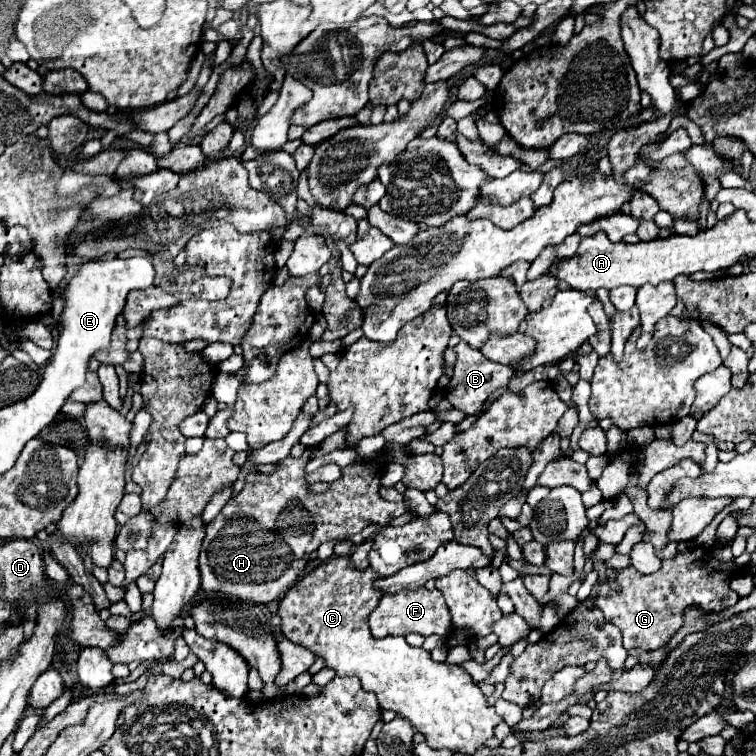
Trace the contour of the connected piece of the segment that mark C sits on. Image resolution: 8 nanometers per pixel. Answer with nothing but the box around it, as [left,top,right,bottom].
[277,557,501,755]

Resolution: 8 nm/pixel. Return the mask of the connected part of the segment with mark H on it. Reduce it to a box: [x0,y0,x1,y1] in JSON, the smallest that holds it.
[199,445,443,603]

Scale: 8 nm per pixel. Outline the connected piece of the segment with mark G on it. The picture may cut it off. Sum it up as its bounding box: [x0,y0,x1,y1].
[595,547,739,651]

